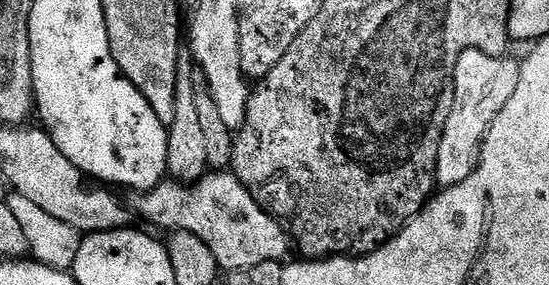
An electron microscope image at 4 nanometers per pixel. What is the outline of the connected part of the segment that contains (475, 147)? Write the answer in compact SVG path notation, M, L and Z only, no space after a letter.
M467 50L462 52L462 56L458 56L458 64L454 68L454 108L450 108L450 120L446 120L442 144L438 144L436 181L441 187L462 184L462 180L466 180L480 167L480 149L484 147L484 137L490 132L494 120L498 120L498 112L502 112L510 96L514 96L514 88L518 88L519 75L520 62L512 59L512 56L495 58L477 50Z

